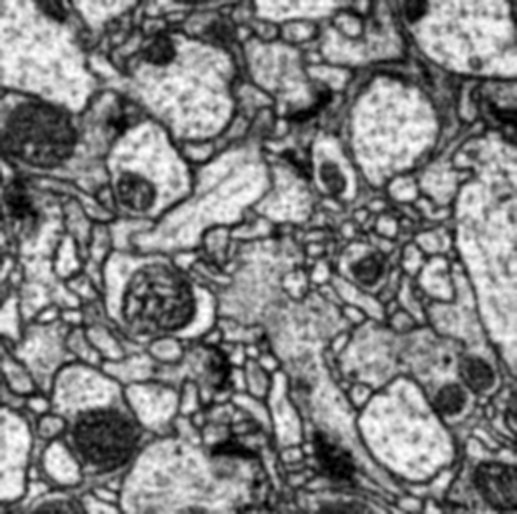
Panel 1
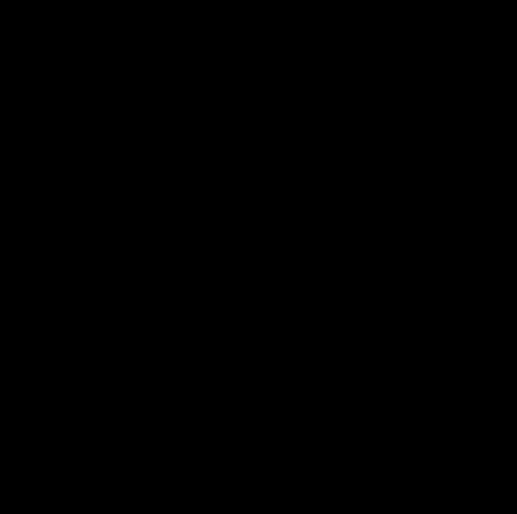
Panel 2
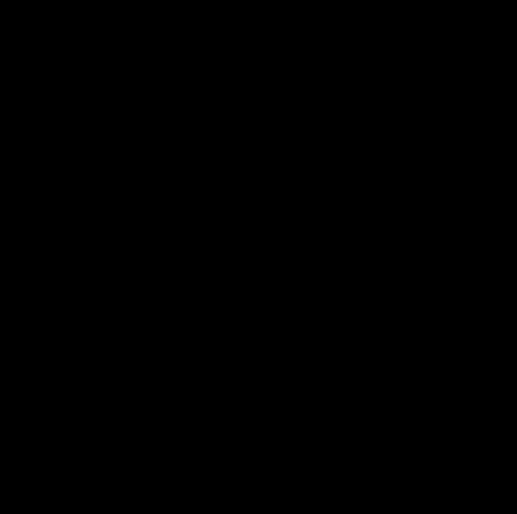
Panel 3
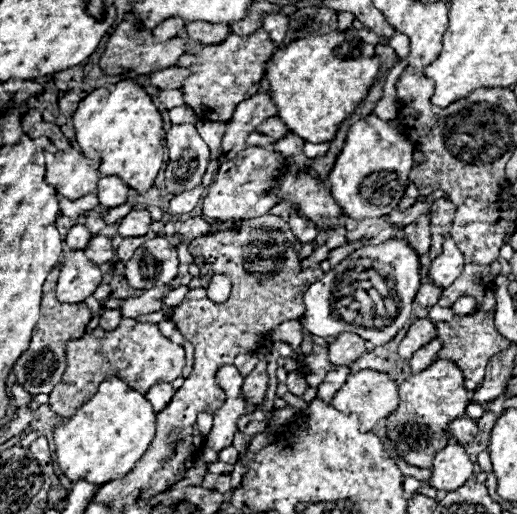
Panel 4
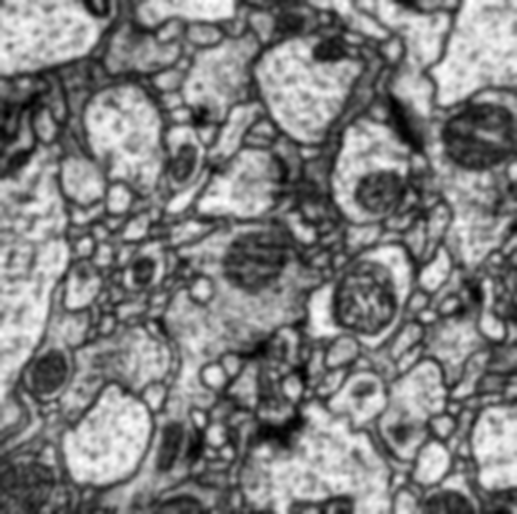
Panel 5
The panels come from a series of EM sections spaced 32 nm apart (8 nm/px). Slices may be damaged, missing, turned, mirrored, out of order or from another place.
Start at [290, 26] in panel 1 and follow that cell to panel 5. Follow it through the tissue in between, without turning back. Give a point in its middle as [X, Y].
[205, 36]

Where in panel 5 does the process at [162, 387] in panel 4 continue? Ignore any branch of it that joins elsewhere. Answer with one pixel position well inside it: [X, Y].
[154, 395]

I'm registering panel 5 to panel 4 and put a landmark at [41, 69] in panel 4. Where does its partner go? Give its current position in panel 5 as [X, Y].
[46, 63]

